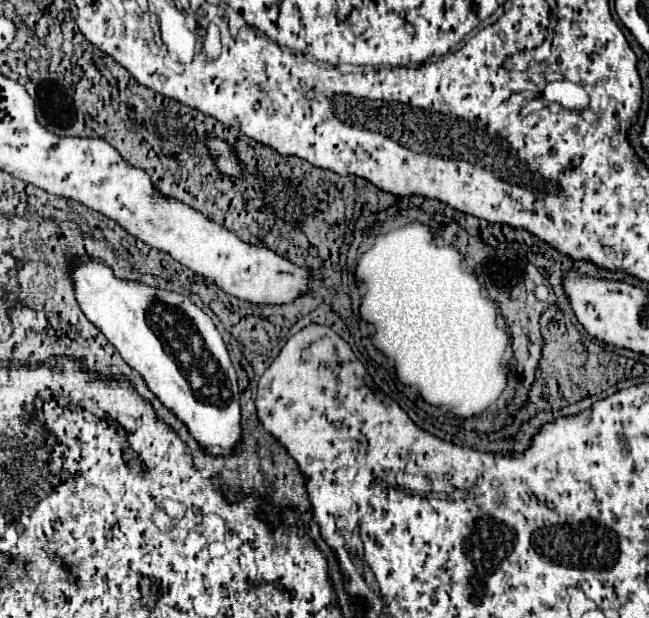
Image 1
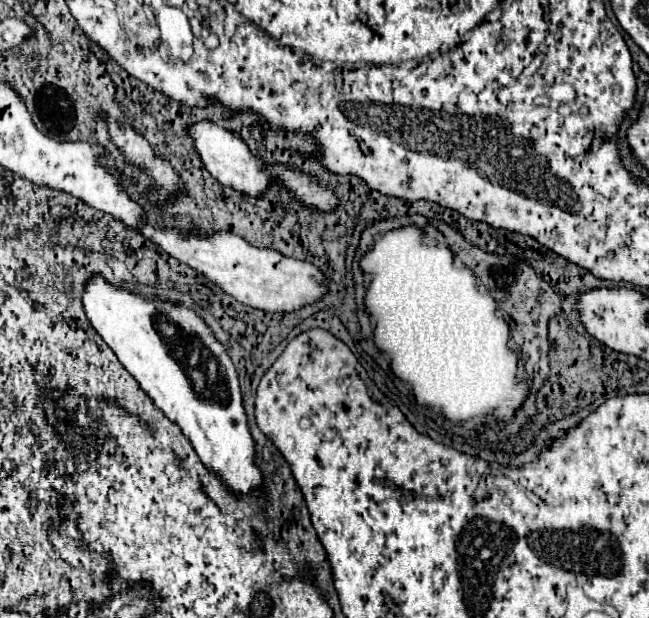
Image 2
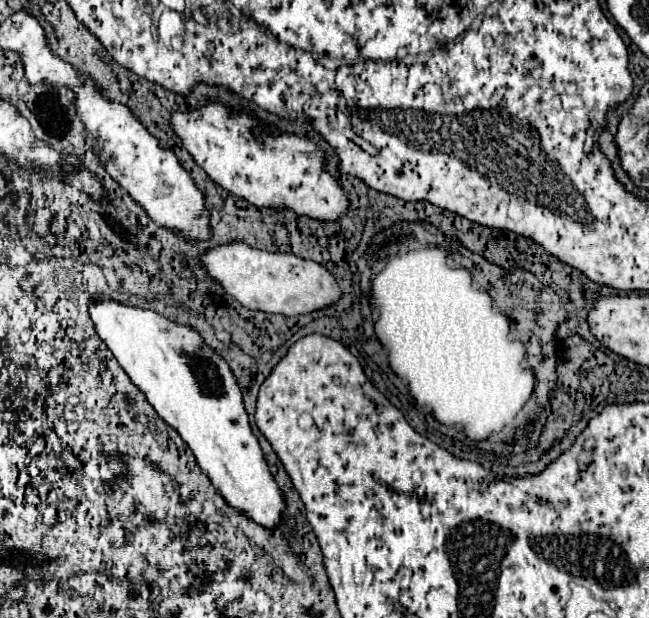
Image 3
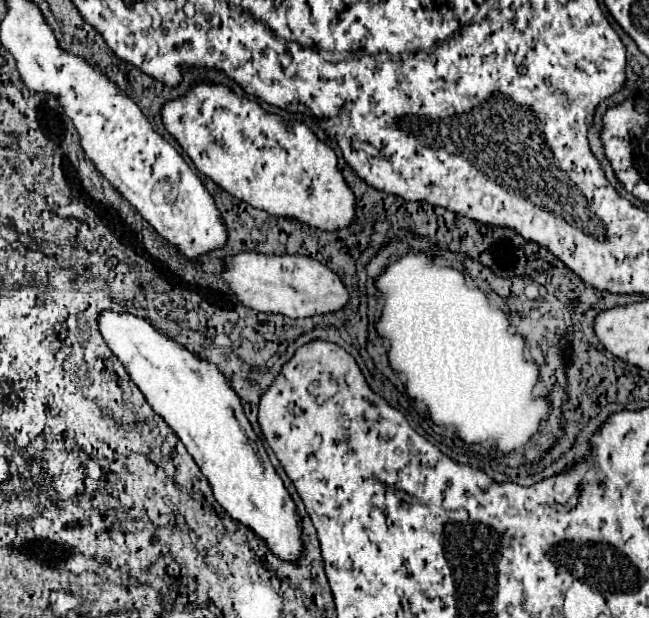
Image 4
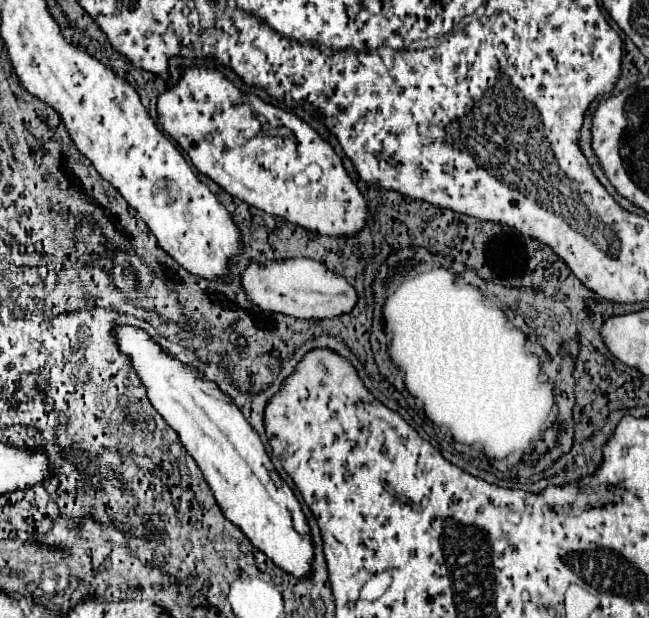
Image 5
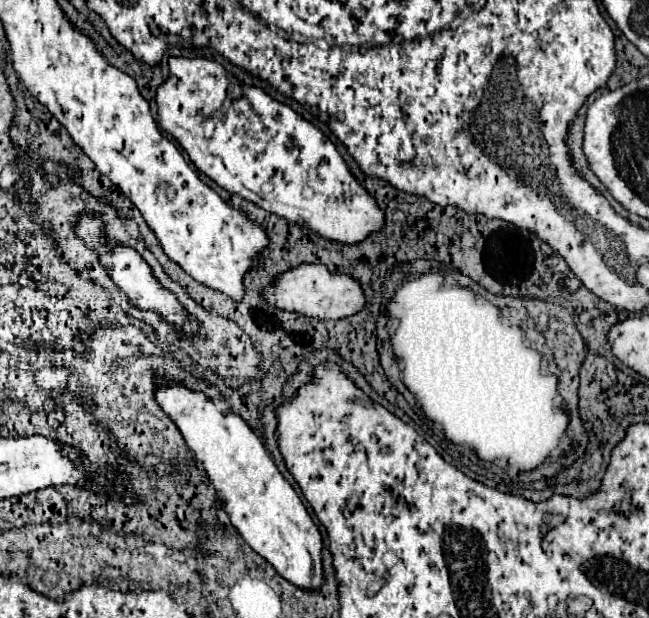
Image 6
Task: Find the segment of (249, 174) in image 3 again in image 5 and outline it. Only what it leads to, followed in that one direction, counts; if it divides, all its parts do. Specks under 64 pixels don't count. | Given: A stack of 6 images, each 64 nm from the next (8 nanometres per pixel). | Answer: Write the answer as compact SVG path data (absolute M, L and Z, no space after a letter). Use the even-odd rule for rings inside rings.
M198 66L182 70L182 80L158 98L158 122L190 156L198 172L212 178L234 198L258 210L326 236L352 236L362 230L368 220L366 200L346 174L334 148L294 114L270 106L254 94L246 94L240 100L240 90L236 90L218 70Z

